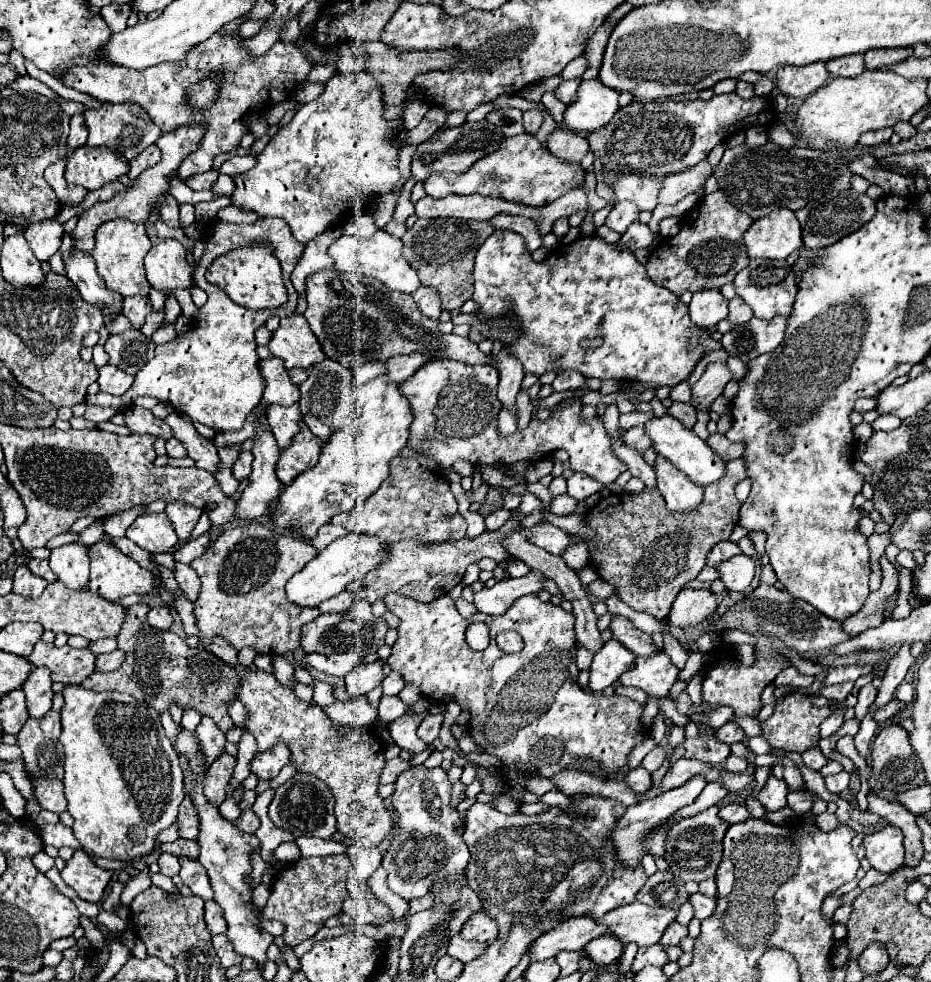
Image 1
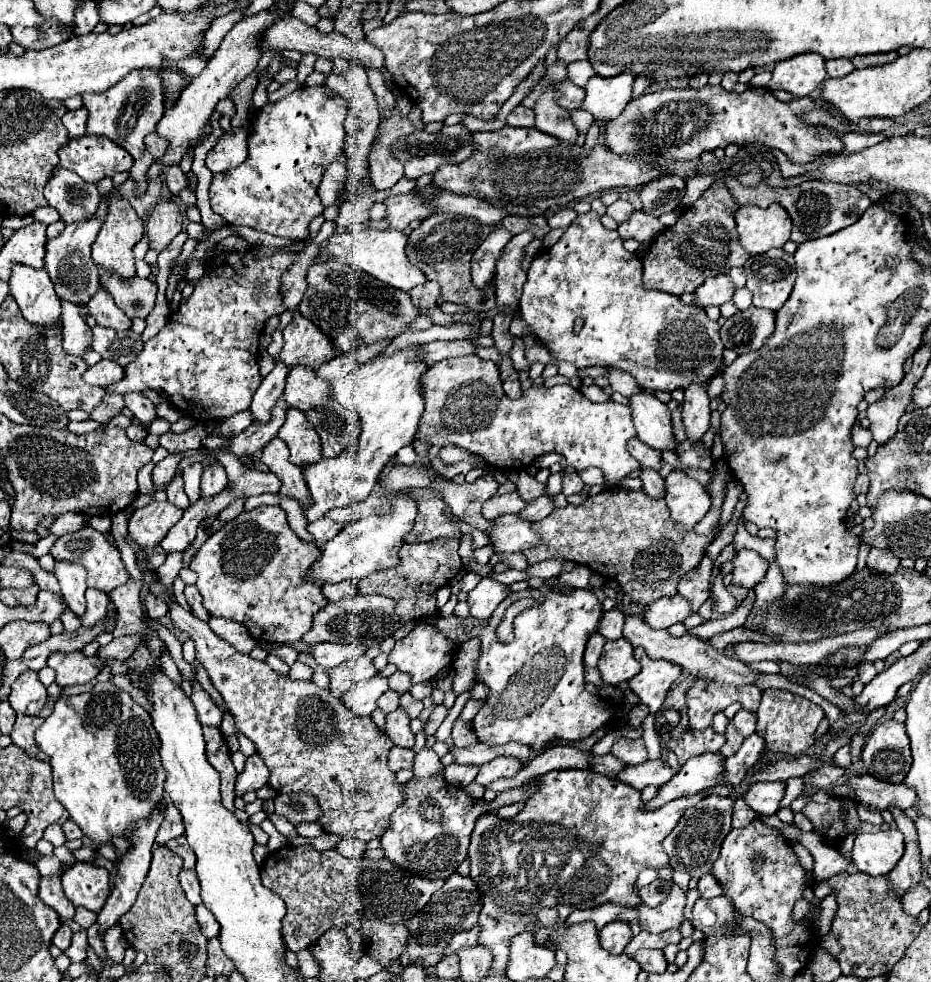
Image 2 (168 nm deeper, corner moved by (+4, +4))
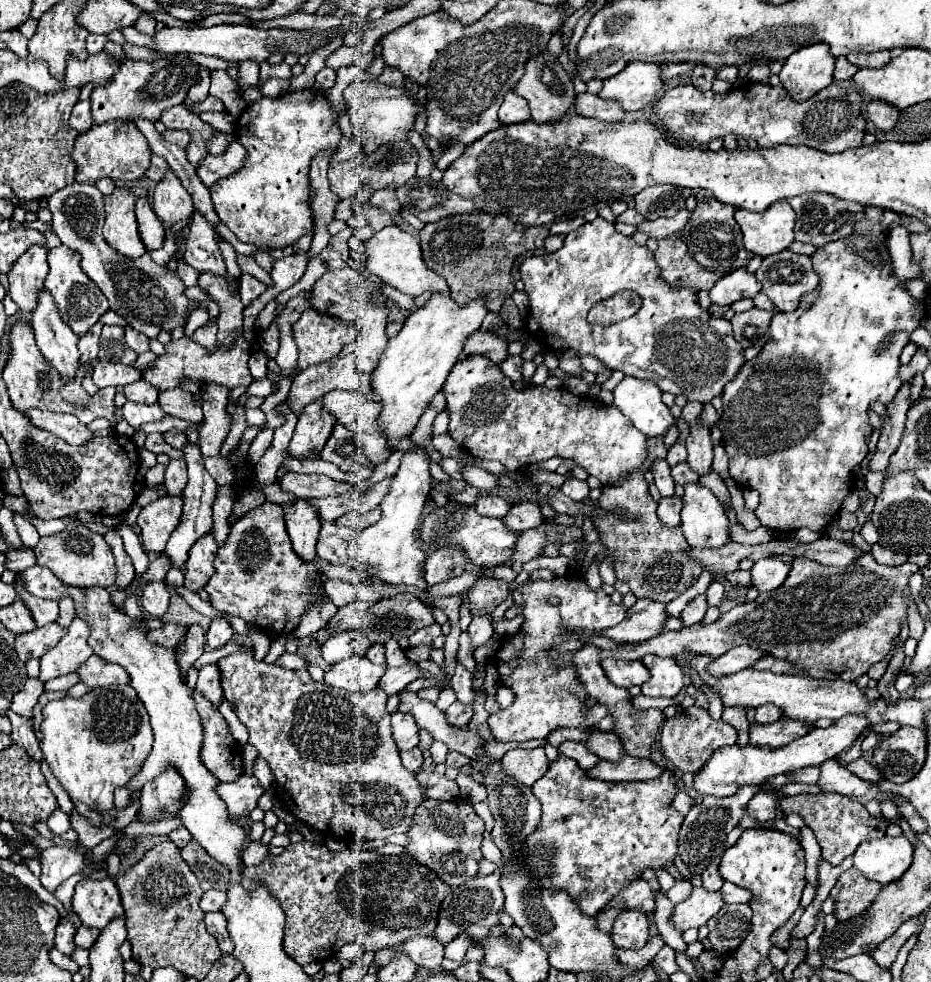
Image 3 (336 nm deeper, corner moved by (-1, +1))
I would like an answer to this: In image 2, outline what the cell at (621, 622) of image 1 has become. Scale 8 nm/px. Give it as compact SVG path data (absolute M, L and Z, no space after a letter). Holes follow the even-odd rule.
M625 617L625 627L623 627L623 637L633 645L633 647L643 647L647 651L647 655L651 659L665 659L671 663L677 663L679 667L687 669L693 675L699 675L701 679L713 679L725 685L745 685L745 683L753 683L757 677L757 671L753 673L753 669L749 669L747 665L743 665L741 661L729 659L725 657L721 651L715 651L713 647L705 645L703 639L695 637L695 635L681 635L681 637L671 637L667 631L655 631L651 627L647 627L647 623L643 623L643 619L639 617Z

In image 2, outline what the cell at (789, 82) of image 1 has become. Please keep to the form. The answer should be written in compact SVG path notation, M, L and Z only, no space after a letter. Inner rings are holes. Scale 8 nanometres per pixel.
M797 55L775 65L767 89L783 89L795 97L807 97L825 79L825 75L825 59L821 55Z

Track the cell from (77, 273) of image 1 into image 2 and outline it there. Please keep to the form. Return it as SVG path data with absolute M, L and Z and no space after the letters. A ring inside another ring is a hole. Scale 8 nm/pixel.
M103 285L97 287L95 297L89 299L89 313L101 327L111 327L111 329L129 329L131 321L129 317L115 305L111 295L107 295L107 289Z

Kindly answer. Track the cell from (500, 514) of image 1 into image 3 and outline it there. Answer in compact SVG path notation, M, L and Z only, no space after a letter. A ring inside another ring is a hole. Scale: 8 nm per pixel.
M480 494L480 498L476 498L476 502L474 502L474 508L480 516L504 518L506 512L510 510L510 504L496 494Z

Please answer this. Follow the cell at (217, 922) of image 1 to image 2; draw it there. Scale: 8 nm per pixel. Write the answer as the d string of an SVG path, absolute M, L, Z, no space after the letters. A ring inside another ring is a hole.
M203 903L197 905L195 909L197 909L197 921L199 921L199 925L201 925L203 935L205 935L207 939L217 937L217 935L219 935L219 923L217 923L217 919L211 915L211 911L209 911Z

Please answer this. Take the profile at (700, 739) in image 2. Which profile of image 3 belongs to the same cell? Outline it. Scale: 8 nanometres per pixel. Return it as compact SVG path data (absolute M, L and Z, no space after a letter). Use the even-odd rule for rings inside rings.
M690 706L680 710L676 716L668 718L660 732L660 750L666 760L666 768L674 772L698 772L714 750L736 744L736 730L722 720L712 720L708 710L700 710L698 706Z

